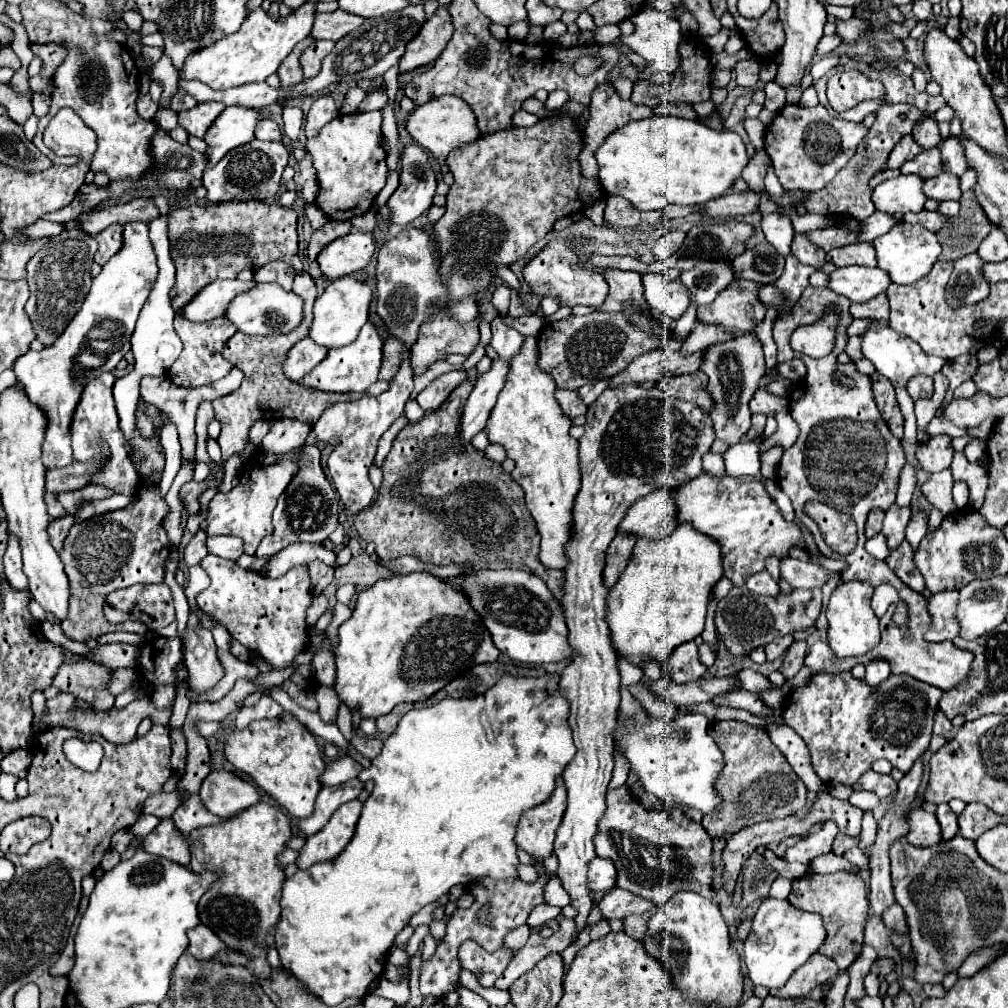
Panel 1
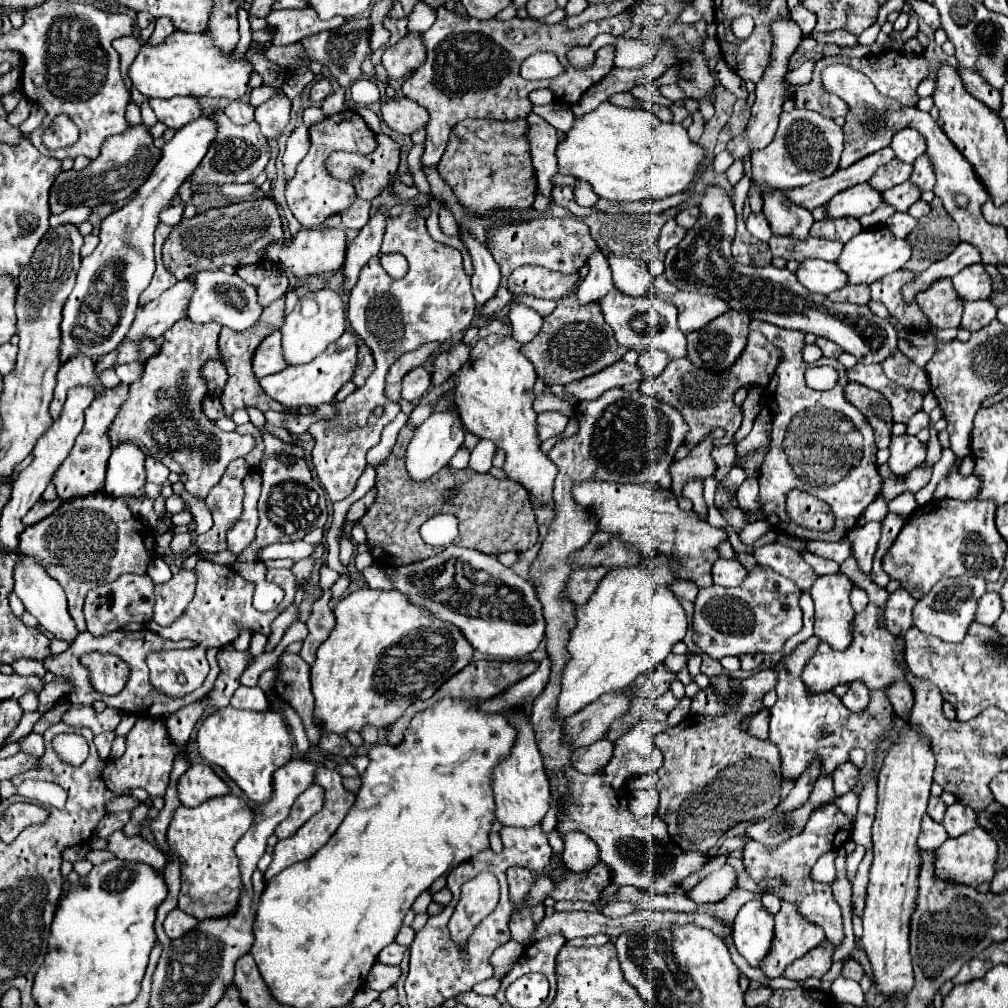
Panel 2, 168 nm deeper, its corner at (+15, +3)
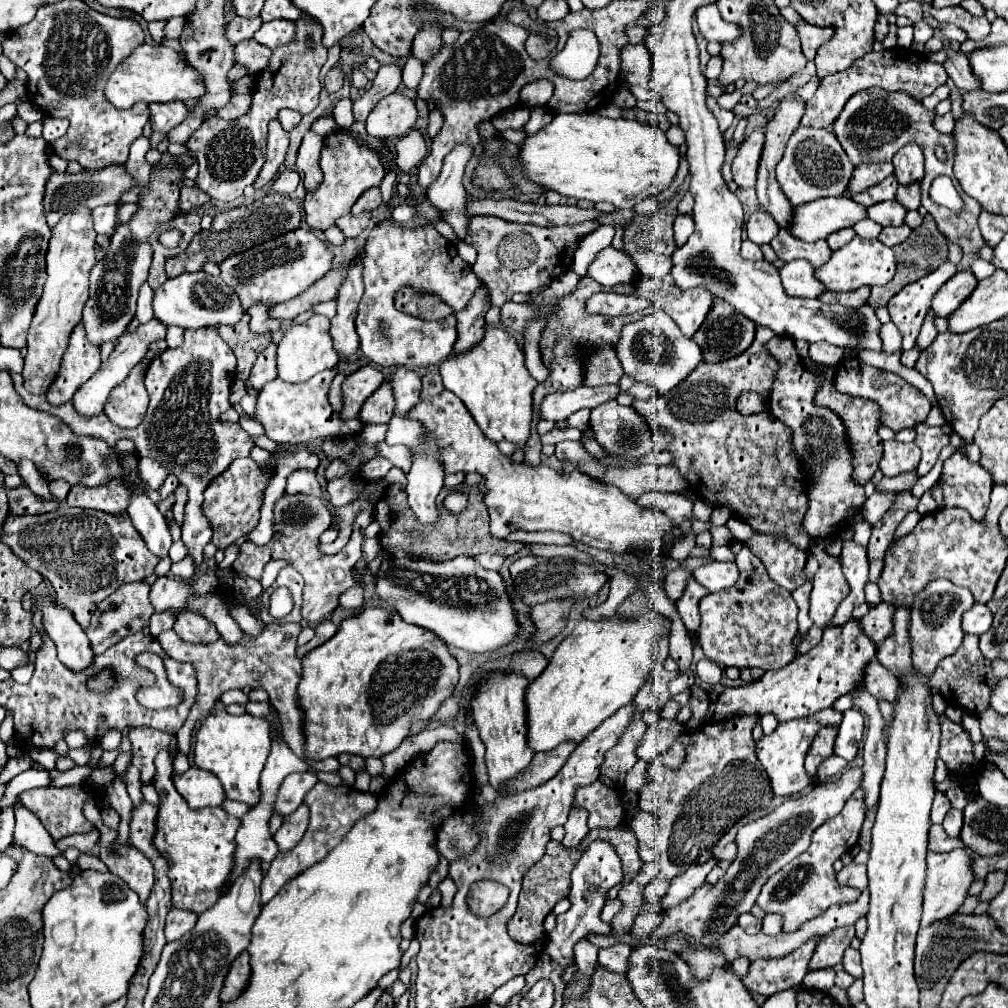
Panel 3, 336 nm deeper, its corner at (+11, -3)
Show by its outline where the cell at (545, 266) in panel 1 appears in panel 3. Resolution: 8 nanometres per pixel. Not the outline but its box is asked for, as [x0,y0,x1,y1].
[469,216,599,308]

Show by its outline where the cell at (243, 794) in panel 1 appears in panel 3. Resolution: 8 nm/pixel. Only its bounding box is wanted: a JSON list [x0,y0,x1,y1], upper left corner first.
[175,768,225,808]

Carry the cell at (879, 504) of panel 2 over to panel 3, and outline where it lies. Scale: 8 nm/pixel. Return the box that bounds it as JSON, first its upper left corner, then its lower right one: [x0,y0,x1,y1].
[855,520,873,544]

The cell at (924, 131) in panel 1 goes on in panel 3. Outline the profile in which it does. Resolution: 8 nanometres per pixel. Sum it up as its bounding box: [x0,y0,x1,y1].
[893,144,923,184]

